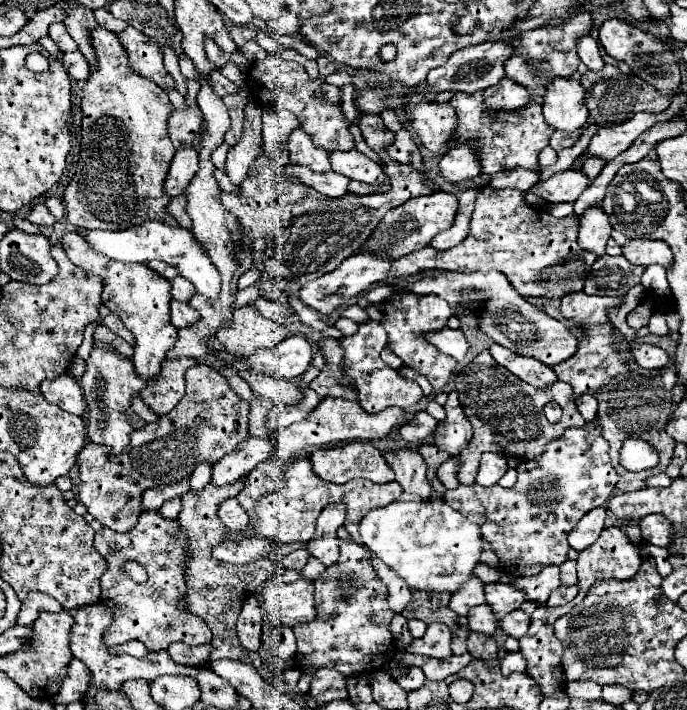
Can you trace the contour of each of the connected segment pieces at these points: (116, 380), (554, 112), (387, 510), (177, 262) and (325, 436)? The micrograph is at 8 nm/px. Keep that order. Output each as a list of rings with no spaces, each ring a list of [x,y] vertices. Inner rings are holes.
[[[94,343],[90,359],[86,361],[86,371],[80,379],[80,387],[86,399],[86,421],[88,421],[88,439],[94,443],[114,443],[114,451],[120,453],[130,443],[130,433],[134,427],[124,419],[122,411],[130,407],[130,397],[142,391],[146,383],[138,373],[134,373],[134,365],[130,359],[122,357],[108,343]]]
[[[556,77],[554,85],[546,87],[544,93],[544,119],[558,131],[578,131],[586,119],[588,109],[584,105],[584,87],[576,79]]]
[[[444,499],[422,503],[394,501],[368,511],[360,521],[362,543],[392,567],[410,587],[454,593],[470,577],[482,553],[482,535],[476,523],[454,511]]]
[[[144,221],[140,227],[130,227],[124,231],[88,231],[84,233],[84,237],[96,251],[104,253],[114,261],[148,263],[152,259],[158,259],[176,267],[180,275],[186,277],[196,287],[196,291],[206,295],[210,301],[214,301],[220,293],[220,273],[214,269],[210,257],[198,245],[194,235],[184,227],[172,227],[162,221]]]
[[[328,397],[328,399],[322,399],[318,403],[318,407],[312,413],[308,413],[300,423],[292,423],[292,425],[274,433],[276,463],[286,465],[290,461],[290,457],[294,457],[300,449],[308,449],[308,447],[320,447],[320,445],[328,445],[328,443],[352,443],[352,441],[380,439],[380,437],[386,437],[392,427],[400,425],[404,421],[406,421],[406,415],[398,407],[388,407],[382,413],[372,415],[372,413],[366,413],[358,405],[358,401]]]

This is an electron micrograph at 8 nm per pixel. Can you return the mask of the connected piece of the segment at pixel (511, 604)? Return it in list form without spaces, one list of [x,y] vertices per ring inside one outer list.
[[[488,583],[486,585],[486,603],[492,607],[496,619],[502,619],[510,611],[516,611],[524,603],[524,593],[514,585],[504,583]]]

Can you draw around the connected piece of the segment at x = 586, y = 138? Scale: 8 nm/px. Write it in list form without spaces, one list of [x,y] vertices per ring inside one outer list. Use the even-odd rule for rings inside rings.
[[[588,127],[588,131],[582,135],[582,139],[572,147],[572,149],[564,149],[564,151],[558,151],[558,161],[550,167],[544,167],[542,169],[542,181],[546,181],[546,177],[552,177],[554,173],[558,171],[566,171],[566,169],[572,169],[572,163],[578,155],[582,155],[582,151],[586,149],[586,143],[590,143],[590,137],[592,133],[596,131],[598,127]]]

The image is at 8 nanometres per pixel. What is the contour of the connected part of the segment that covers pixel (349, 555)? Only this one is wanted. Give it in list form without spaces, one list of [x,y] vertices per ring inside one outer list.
[[[352,539],[340,541],[339,548],[342,551],[340,559],[314,581],[316,619],[292,627],[298,639],[296,657],[302,670],[283,671],[286,685],[296,686],[303,673],[312,673],[320,667],[338,669],[344,675],[376,671],[396,653],[394,637],[388,629],[396,613],[386,603],[388,589],[376,577],[368,549],[364,549]]]

